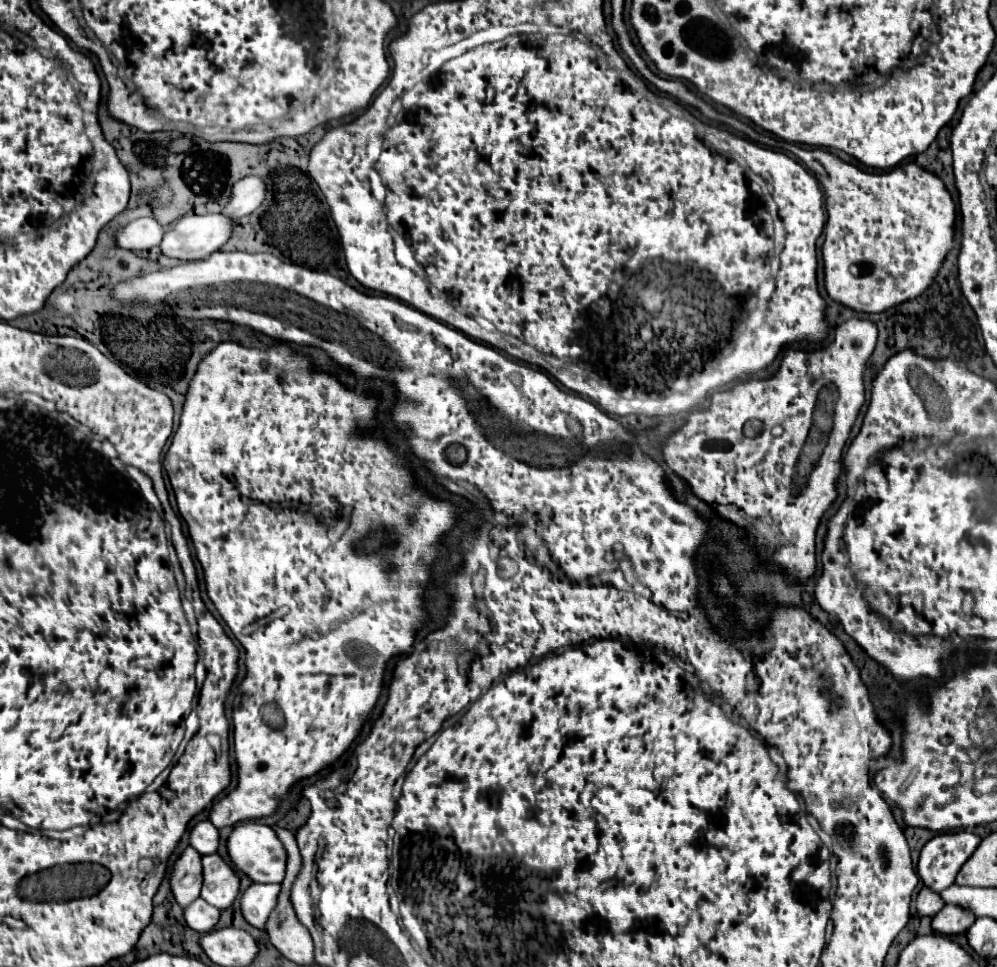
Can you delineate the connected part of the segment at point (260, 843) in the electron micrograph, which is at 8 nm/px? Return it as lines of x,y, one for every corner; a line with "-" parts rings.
248,820
244,824
238,824
230,838
228,838
228,854
232,864
244,872
252,882
280,882
284,878
284,868
286,868
286,852
284,846
280,844
276,832
270,826
258,824
254,820

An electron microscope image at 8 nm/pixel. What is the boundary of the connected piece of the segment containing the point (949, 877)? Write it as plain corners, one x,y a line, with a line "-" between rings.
968,830
940,834
926,842
918,860
918,876
924,886
932,888
934,892
948,888
978,844
980,836
974,836

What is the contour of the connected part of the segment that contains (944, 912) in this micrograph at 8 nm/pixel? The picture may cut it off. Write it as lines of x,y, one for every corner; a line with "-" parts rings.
944,906
934,918
932,918
932,930
936,934
944,934
944,936
950,936
950,934
962,934
970,928
970,924
974,922
976,918
960,908
960,906

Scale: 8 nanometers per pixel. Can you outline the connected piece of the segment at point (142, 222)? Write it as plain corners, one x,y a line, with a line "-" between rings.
138,218
118,232
116,244
124,250
148,250
158,246
162,236
164,228
154,218

